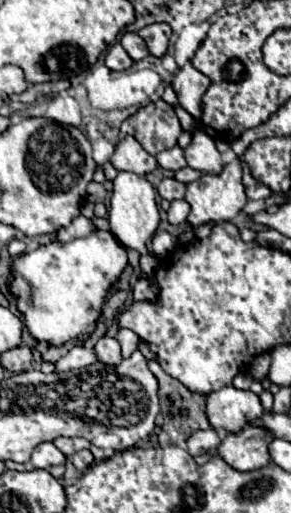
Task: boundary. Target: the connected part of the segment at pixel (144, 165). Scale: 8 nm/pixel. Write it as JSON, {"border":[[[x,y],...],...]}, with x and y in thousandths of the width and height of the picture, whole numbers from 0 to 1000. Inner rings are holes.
{"border":[[[436,263],[381,302],[381,322],[402,333],[450,333],[491,345],[540,326],[540,314],[526,302],[491,294],[491,287],[478,287],[478,279],[450,271],[450,263]]]}

